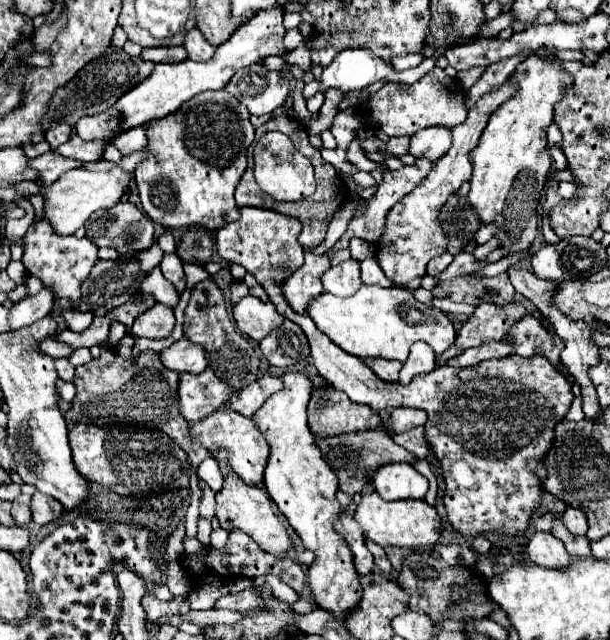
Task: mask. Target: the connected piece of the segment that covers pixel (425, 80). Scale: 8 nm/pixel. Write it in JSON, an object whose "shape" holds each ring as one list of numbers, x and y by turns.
{"shape":[[439,67,431,69,419,81,409,85,389,83,389,87,383,87,381,91,377,91,375,97,369,97,363,107,367,111,367,119,371,121,371,125,389,137,415,135,419,129,425,129,431,125,455,127,467,119,465,97,461,89,457,87,455,79,447,77,447,73]]}

